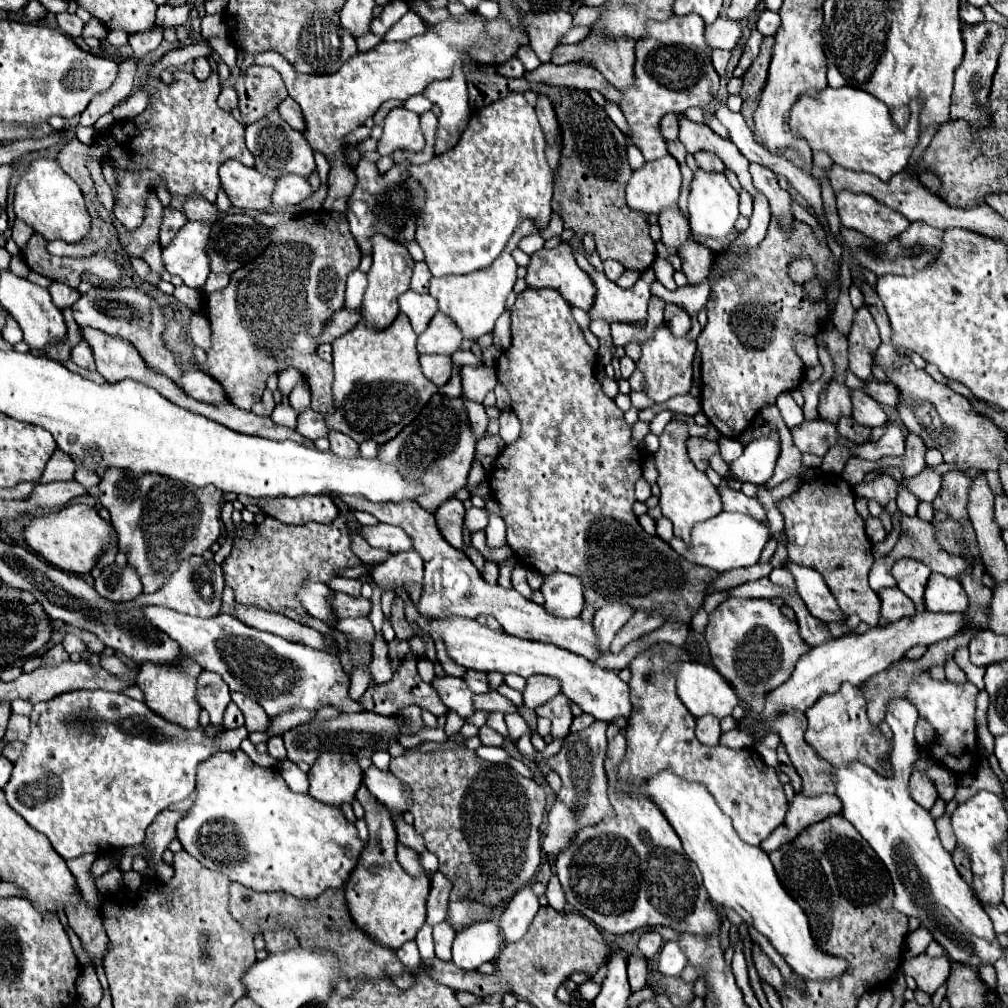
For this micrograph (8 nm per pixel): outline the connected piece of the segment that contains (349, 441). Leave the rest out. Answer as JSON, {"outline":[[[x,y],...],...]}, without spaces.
{"outline":[[[330,431],[328,441],[330,441],[330,451],[340,455],[340,457],[356,457],[356,455],[360,455],[358,443],[352,437],[348,437],[348,435],[340,433],[340,431]]]}

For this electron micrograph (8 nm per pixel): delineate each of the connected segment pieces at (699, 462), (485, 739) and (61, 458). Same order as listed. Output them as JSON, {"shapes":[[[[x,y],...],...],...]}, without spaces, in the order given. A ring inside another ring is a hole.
{"shapes":[[[[690,437],[690,439],[688,439],[688,453],[690,453],[690,459],[692,459],[692,463],[696,465],[696,469],[698,469],[698,471],[706,471],[710,457],[716,455],[716,453],[720,453],[720,447],[718,447],[716,441]]],[[[480,727],[480,731],[478,731],[478,737],[480,737],[482,745],[496,745],[496,747],[500,747],[500,745],[504,743],[504,737],[502,737],[500,733],[492,731],[490,727]]],[[[56,449],[52,459],[48,461],[44,475],[40,479],[40,483],[50,483],[50,481],[66,481],[66,479],[74,479],[74,471],[76,465],[72,463],[72,459],[68,455],[64,455],[64,451]]]]}

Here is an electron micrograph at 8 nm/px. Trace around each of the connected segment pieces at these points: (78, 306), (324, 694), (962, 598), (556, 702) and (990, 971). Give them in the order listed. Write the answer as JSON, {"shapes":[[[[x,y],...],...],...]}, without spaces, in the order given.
{"shapes":[[[[94,287],[92,291],[82,295],[72,305],[72,311],[74,311],[74,319],[78,325],[88,325],[88,327],[100,329],[108,335],[116,335],[116,337],[130,341],[152,371],[168,377],[170,381],[174,381],[180,387],[180,375],[184,375],[184,369],[176,361],[174,353],[170,353],[164,345],[164,339],[162,339],[162,333],[166,329],[164,311],[148,293],[144,293],[136,287],[118,287],[118,289],[110,289],[110,291],[102,293],[102,289]]],[[[224,587],[222,613],[208,619],[206,623],[194,623],[190,621],[190,615],[182,615],[160,605],[144,607],[144,619],[174,639],[182,647],[182,653],[186,653],[190,659],[196,659],[204,671],[218,673],[230,691],[240,691],[260,703],[272,719],[290,709],[312,711],[326,705],[338,707],[344,713],[362,711],[360,705],[348,695],[350,677],[344,673],[336,655],[252,629],[232,617],[232,603],[234,591]]],[[[932,573],[928,579],[928,587],[924,593],[926,611],[942,611],[942,613],[960,613],[968,609],[968,597],[958,579],[944,577],[940,573]]],[[[556,695],[552,701],[540,705],[536,709],[538,717],[548,717],[552,721],[550,735],[554,739],[564,739],[570,733],[572,723],[572,711],[570,711],[570,699],[566,695]]],[[[982,964],[978,968],[981,979],[988,985],[990,989],[995,989],[997,977],[995,969],[992,965]]]]}

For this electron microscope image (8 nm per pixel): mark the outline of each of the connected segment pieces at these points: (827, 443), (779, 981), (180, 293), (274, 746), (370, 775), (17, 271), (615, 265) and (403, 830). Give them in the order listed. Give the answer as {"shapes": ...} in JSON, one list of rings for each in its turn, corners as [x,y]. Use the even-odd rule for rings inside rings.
{"shapes":[[[[816,419],[816,421],[804,421],[802,425],[790,429],[794,445],[802,453],[814,453],[818,457],[824,457],[830,447],[836,445],[838,431],[834,423]]],[[[758,945],[752,947],[752,957],[754,957],[754,965],[758,969],[758,975],[770,985],[776,989],[776,993],[780,993],[784,989],[784,979],[778,971],[778,967],[762,953],[762,949]]],[[[186,285],[176,287],[176,289],[174,289],[174,297],[176,297],[178,301],[182,301],[184,305],[188,305],[192,311],[198,311],[198,307],[202,305],[202,297],[200,297],[200,293],[198,293],[196,289],[186,287]]],[[[272,737],[270,741],[268,741],[268,755],[272,755],[274,759],[278,759],[278,761],[284,761],[286,759],[286,749],[284,749],[284,741],[282,741],[282,737]]],[[[370,765],[362,773],[362,783],[386,807],[398,809],[402,813],[408,809],[408,805],[412,801],[410,795],[408,795],[408,787],[402,785],[390,771],[380,771],[380,769]]],[[[14,255],[14,257],[12,257],[12,261],[10,261],[10,271],[12,271],[14,275],[18,275],[18,277],[28,277],[28,273],[30,273],[30,269],[26,267],[26,263],[24,263],[24,259],[22,259],[20,255]]],[[[612,259],[604,261],[604,275],[606,275],[610,281],[616,281],[616,279],[622,275],[622,271],[624,271],[624,267],[622,267],[618,261],[612,261]]],[[[398,819],[396,823],[396,833],[398,833],[398,841],[404,843],[406,847],[412,847],[416,853],[420,851],[426,851],[426,845],[424,845],[424,839],[416,833],[416,829],[412,825],[408,825],[404,819]]]]}

